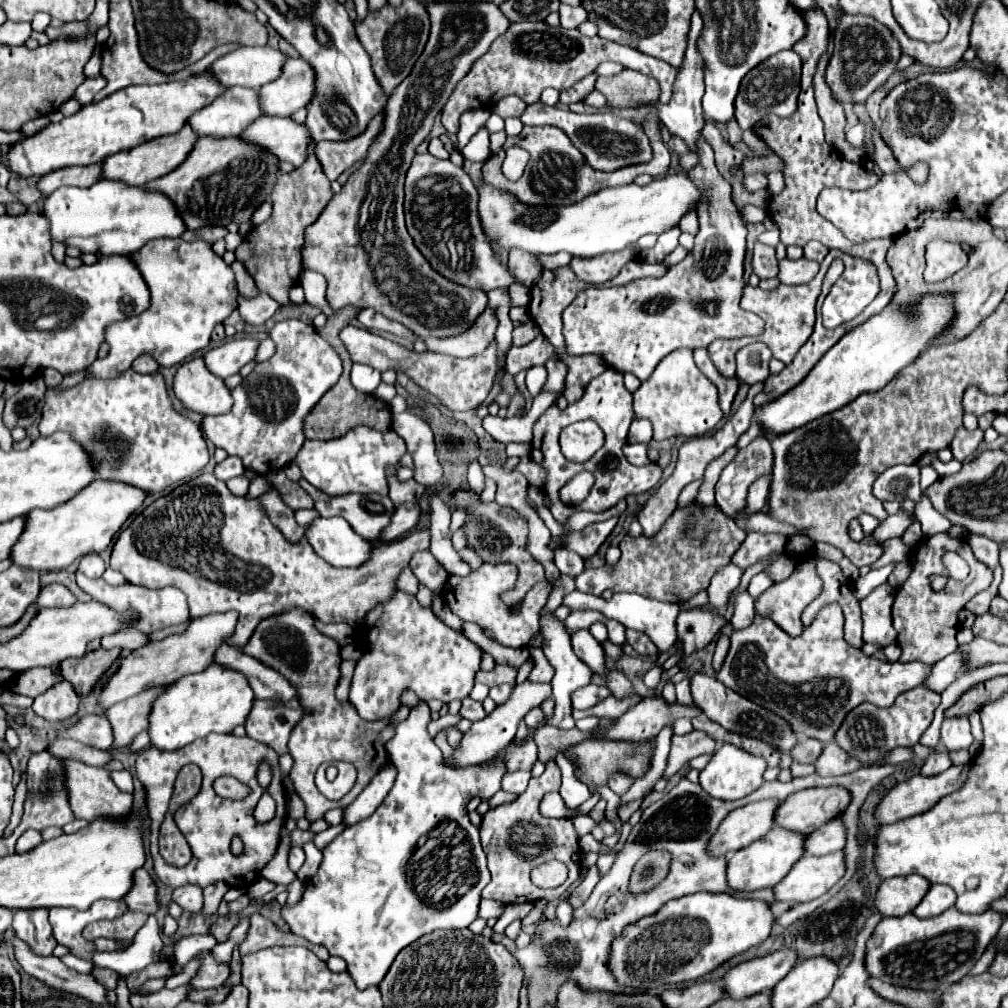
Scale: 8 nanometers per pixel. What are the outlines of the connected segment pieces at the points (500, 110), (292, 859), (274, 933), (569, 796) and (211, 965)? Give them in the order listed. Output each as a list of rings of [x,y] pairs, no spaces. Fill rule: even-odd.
[[[514,94],[502,98],[502,100],[492,108],[492,112],[496,112],[496,114],[502,116],[502,118],[522,116],[524,110],[526,110],[526,102],[524,102],[520,96],[514,96]]]
[[[300,846],[296,848],[290,848],[290,854],[288,854],[288,866],[292,872],[298,872],[298,868],[304,864],[304,850]]]
[[[254,914],[250,916],[250,930],[246,934],[246,940],[240,944],[240,954],[258,952],[268,946],[280,946],[280,944],[292,944],[292,934],[280,930],[274,922],[268,918]]]
[[[564,750],[556,754],[556,762],[560,764],[560,770],[562,770],[560,796],[564,798],[566,806],[576,808],[576,806],[580,806],[582,802],[586,802],[586,800],[592,796],[592,792],[590,792],[590,788],[588,788],[584,782],[580,782],[580,780],[576,778],[576,768],[574,768],[574,764],[568,760],[568,756],[566,756]]]
[[[200,952],[202,956],[202,968],[200,972],[192,978],[192,986],[194,988],[216,988],[222,986],[230,974],[230,966],[220,966],[216,964],[216,960],[212,958],[210,952]]]

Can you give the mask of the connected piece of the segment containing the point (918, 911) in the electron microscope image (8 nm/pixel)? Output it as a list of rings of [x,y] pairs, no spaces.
[[[932,884],[928,894],[924,896],[924,900],[914,908],[914,916],[918,918],[932,918],[942,914],[946,908],[954,906],[956,902],[956,894],[952,892],[952,888],[940,886],[940,884]]]

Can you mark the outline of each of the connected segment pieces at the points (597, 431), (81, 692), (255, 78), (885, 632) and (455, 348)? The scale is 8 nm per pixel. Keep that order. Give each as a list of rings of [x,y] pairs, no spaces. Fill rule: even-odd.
[[[588,419],[565,427],[559,443],[570,462],[586,462],[603,446],[604,434],[596,422]]]
[[[120,648],[88,652],[82,658],[68,658],[60,662],[60,672],[64,680],[72,684],[78,696],[88,696],[102,674],[120,658]]]
[[[242,46],[218,58],[208,70],[224,86],[246,86],[258,90],[282,74],[286,60],[286,54],[270,46]]]
[[[882,584],[860,602],[860,606],[862,606],[862,622],[864,622],[864,642],[882,644],[882,646],[896,644],[896,630],[892,626],[892,616],[890,616],[892,600],[894,600],[894,588],[890,584]]]
[[[487,305],[484,316],[480,316],[480,320],[476,320],[476,324],[464,332],[464,336],[452,336],[452,340],[426,340],[426,346],[430,352],[470,358],[482,354],[488,348],[488,344],[494,340],[496,326],[496,314]]]

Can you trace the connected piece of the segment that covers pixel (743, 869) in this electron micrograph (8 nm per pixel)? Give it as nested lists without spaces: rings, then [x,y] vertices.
[[[782,826],[772,828],[772,832],[768,832],[768,836],[756,840],[756,844],[750,844],[748,848],[738,850],[728,860],[728,884],[740,892],[754,892],[758,888],[778,884],[790,872],[790,868],[802,858],[804,842],[806,842],[806,834],[792,832]]]

